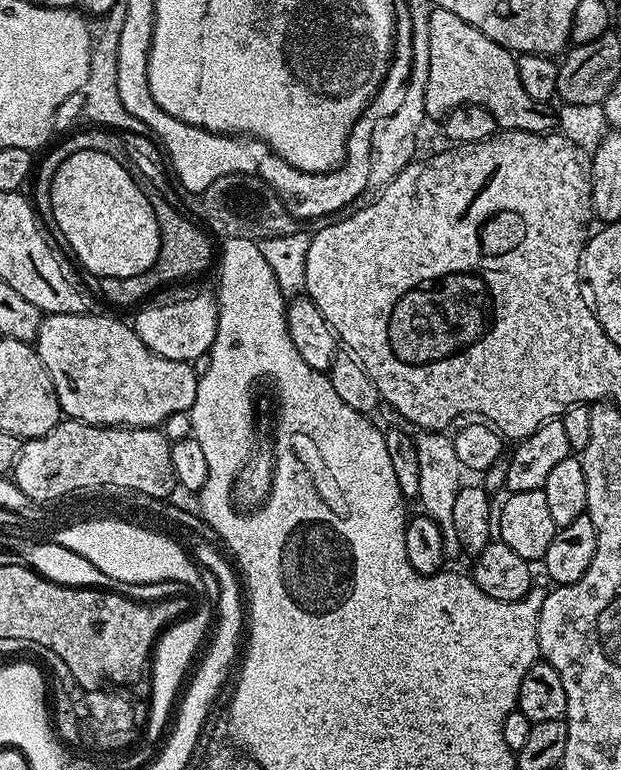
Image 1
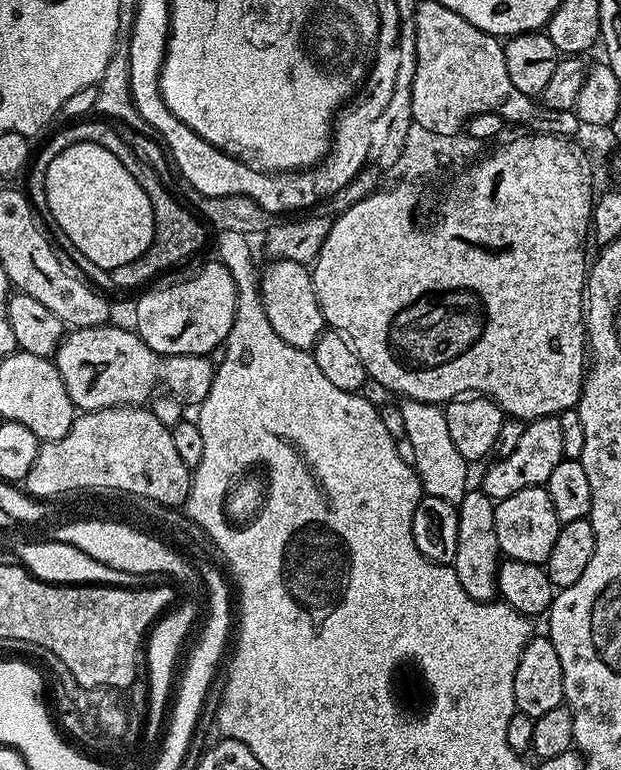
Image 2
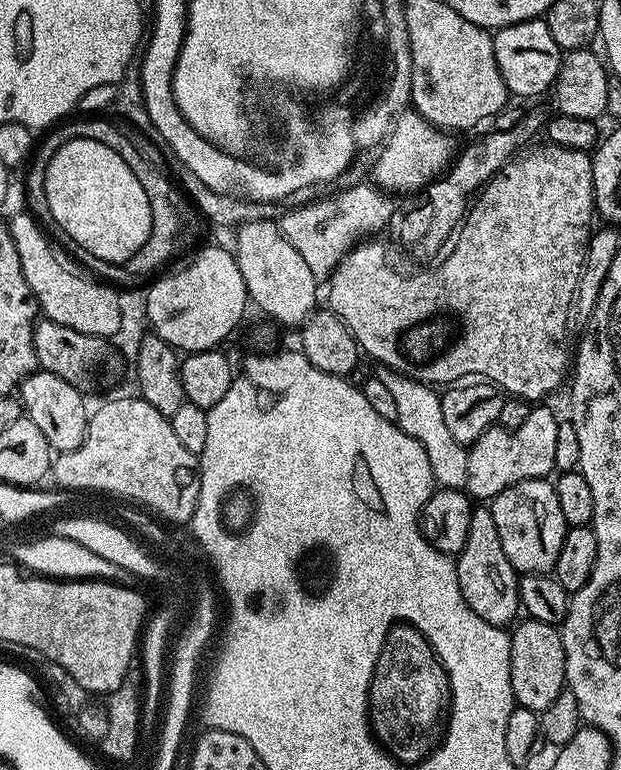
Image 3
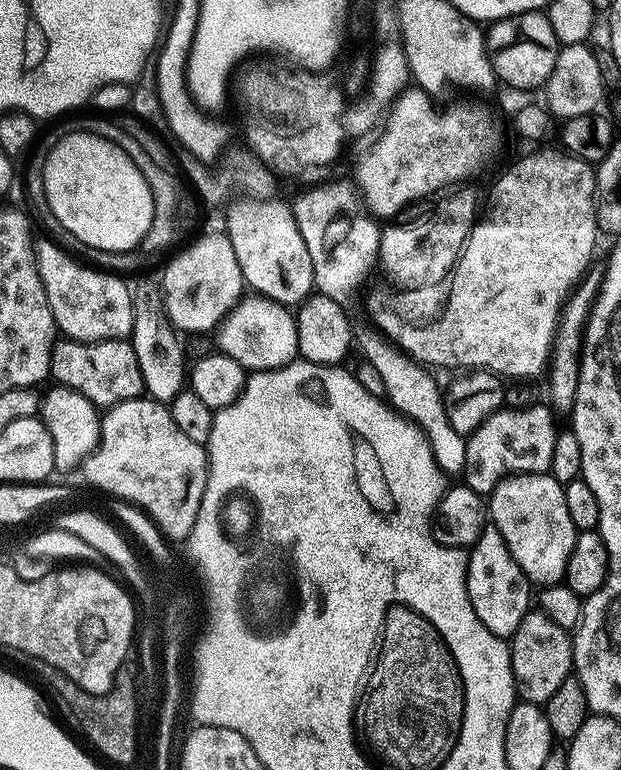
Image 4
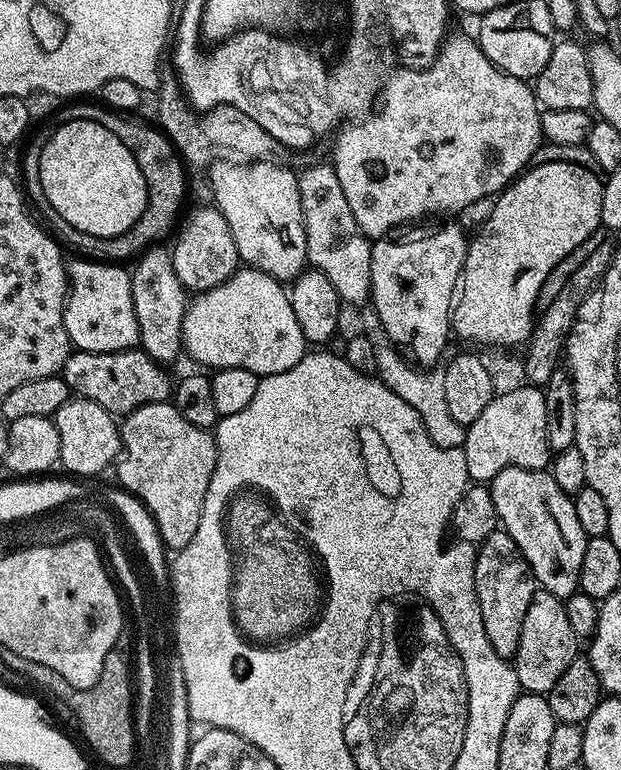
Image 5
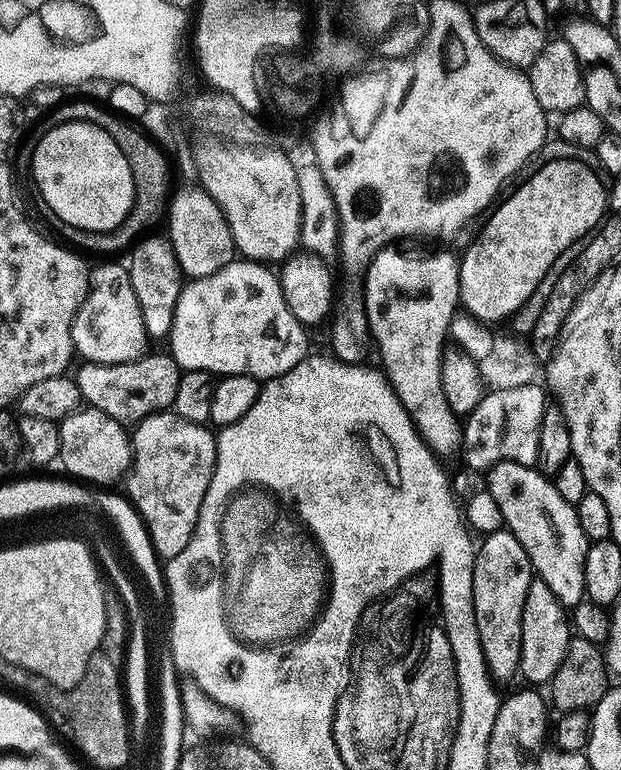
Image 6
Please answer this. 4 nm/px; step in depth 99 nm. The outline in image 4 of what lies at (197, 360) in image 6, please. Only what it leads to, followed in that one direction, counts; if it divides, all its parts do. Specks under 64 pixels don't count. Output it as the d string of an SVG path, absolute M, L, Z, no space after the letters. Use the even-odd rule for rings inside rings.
M248 294L237 300L224 316L219 330L219 351L234 358L234 362L238 362L246 370L266 372L269 368L281 368L297 359L296 317L285 305L266 296Z

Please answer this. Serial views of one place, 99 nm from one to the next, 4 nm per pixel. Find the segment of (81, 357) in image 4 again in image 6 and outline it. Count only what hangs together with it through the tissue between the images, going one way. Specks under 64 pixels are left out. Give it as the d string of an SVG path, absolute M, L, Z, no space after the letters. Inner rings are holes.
M145 354L140 359L125 364L81 363L81 368L74 372L81 397L91 407L97 408L111 420L116 420L125 426L141 424L147 416L169 411L178 394L182 369L171 354L152 355Z

